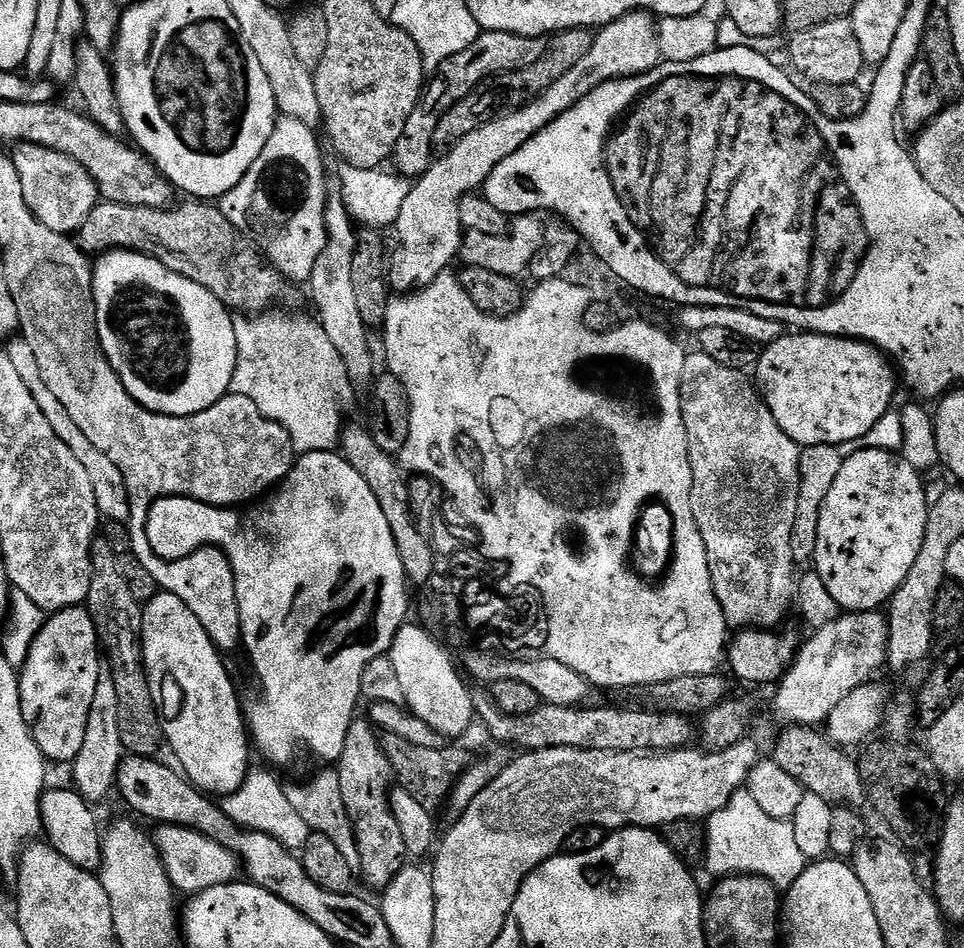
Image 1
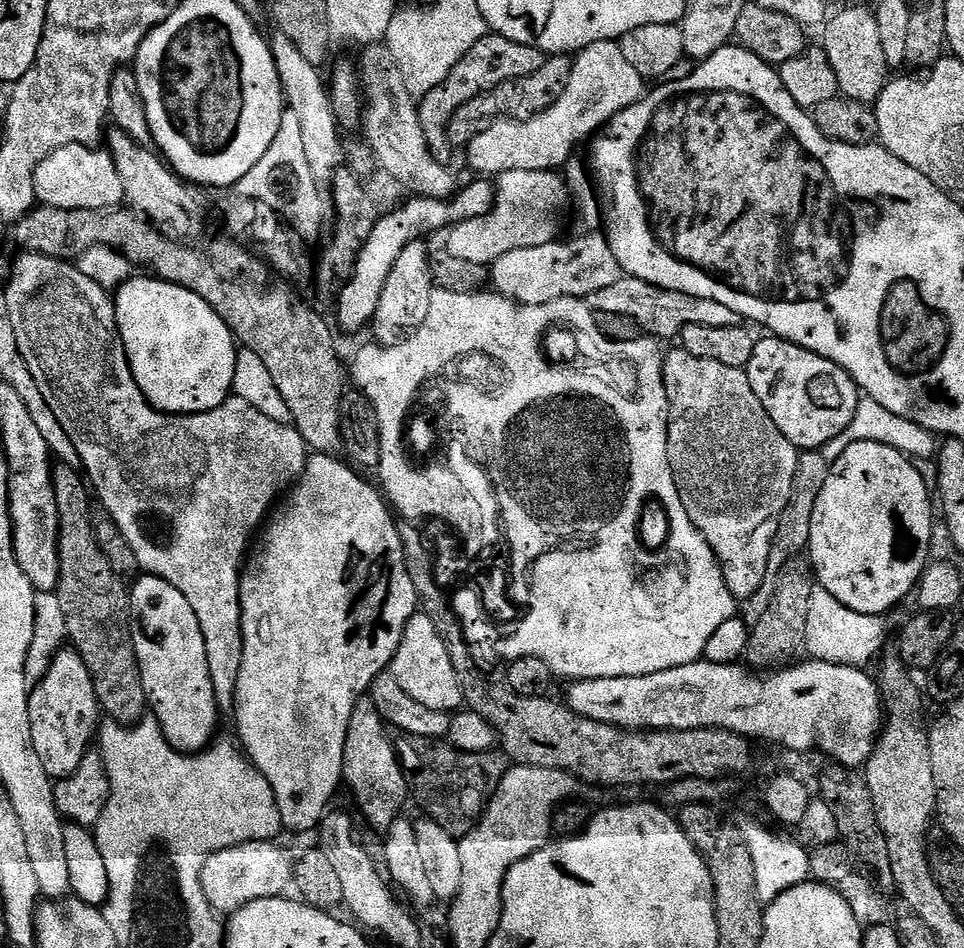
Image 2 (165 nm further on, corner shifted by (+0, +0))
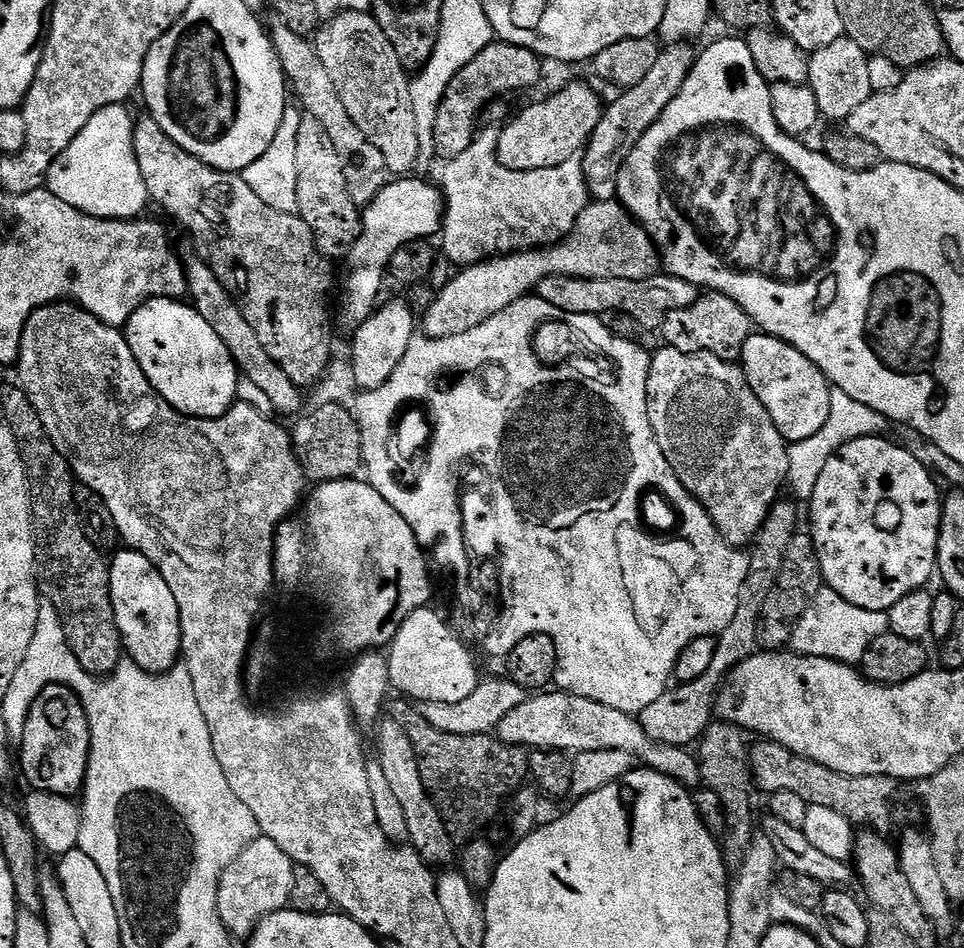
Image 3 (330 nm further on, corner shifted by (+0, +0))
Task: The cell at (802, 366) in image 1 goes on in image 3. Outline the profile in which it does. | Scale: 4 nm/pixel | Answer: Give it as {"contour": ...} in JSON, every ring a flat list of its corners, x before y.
{"contour":[[753,334,746,342,742,357,742,367,754,394,758,394,758,402,766,406,770,418,774,418,774,426,784,435,784,439,789,445,802,442,806,438,814,438,822,426,826,426,826,420,830,418,832,406,832,393,834,391,823,370,814,366,806,354,802,354,794,346,790,346,779,336,769,336,767,334]]}

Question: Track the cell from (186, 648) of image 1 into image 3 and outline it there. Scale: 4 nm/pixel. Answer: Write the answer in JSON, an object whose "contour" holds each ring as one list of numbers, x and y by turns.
{"contour":[[117,551,117,556,111,557,108,573,116,621,120,635,124,638,127,659,133,660,147,672,170,672,177,667,184,647,180,606,174,590,166,582,166,578,162,578,154,562,150,562,150,558,140,552,123,551]]}

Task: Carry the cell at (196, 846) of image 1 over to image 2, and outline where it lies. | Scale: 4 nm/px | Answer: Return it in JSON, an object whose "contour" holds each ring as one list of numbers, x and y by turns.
{"contour":[[255,840,249,844,218,850,206,858,206,866,202,868,202,890,206,894,206,902,210,902,217,914,237,912,250,902,258,902,262,898,284,896,287,888,293,887,293,857,288,857,287,850,278,845,276,842]]}

